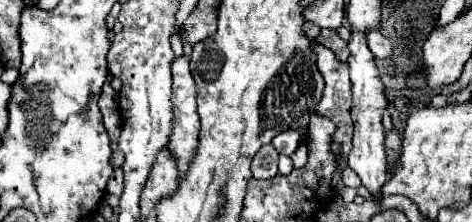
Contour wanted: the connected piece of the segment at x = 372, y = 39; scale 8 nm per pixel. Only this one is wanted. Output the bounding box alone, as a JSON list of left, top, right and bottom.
[367,30,393,60]

